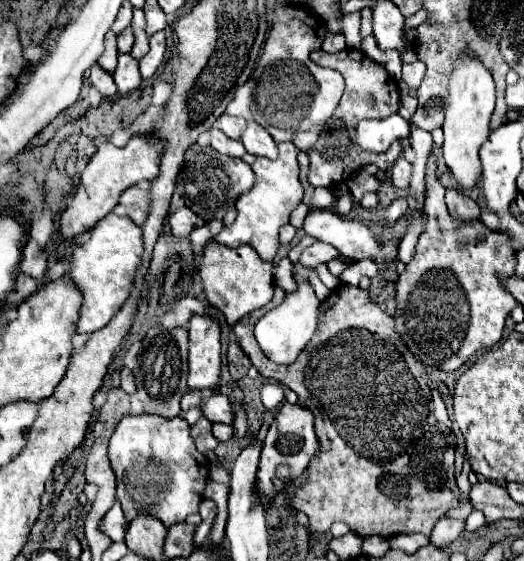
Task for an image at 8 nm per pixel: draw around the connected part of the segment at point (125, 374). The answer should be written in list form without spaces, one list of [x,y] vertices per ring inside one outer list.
[[[122,367],[120,377],[122,377],[120,389],[124,389],[126,393],[134,393],[134,391],[136,391],[136,385],[134,385],[134,375],[132,375],[132,371],[130,371],[128,367]]]

